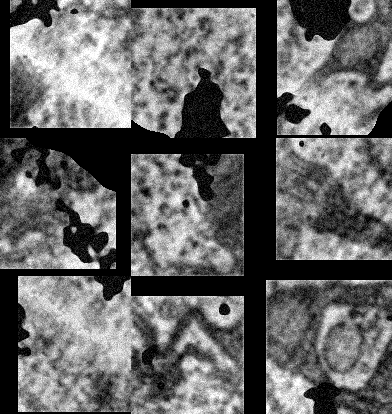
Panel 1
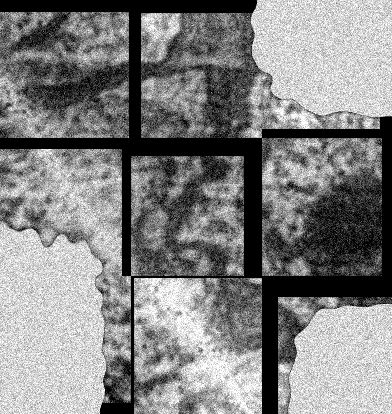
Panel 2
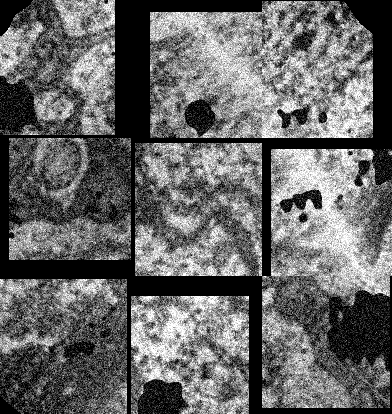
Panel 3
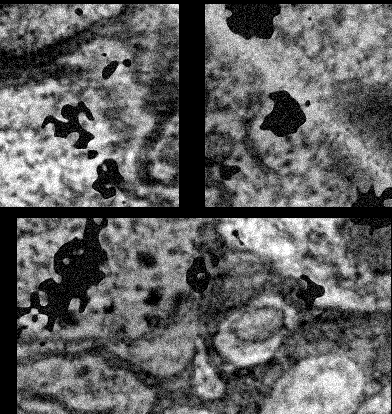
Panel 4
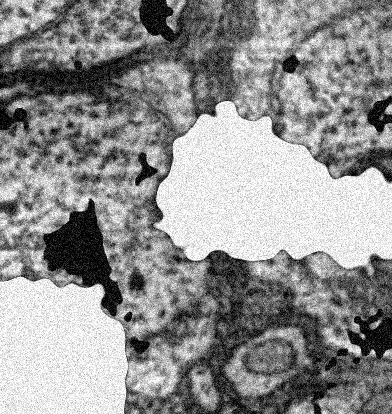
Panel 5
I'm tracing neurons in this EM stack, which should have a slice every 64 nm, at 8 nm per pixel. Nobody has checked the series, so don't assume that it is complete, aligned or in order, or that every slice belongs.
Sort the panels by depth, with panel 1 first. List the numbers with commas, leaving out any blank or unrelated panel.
1, 2, 3, 5, 4

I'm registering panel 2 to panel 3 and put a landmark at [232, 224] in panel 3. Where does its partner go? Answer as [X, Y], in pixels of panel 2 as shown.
[163, 226]

